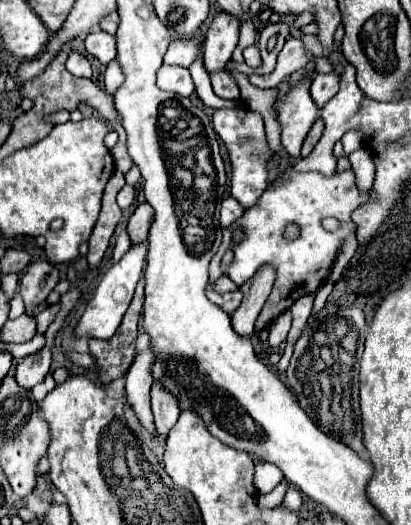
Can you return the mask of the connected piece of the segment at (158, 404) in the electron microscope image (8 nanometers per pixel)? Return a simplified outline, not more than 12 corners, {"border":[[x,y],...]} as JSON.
{"border":[[158,380],[152,384],[156,432],[166,436],[180,416],[178,398]]}

